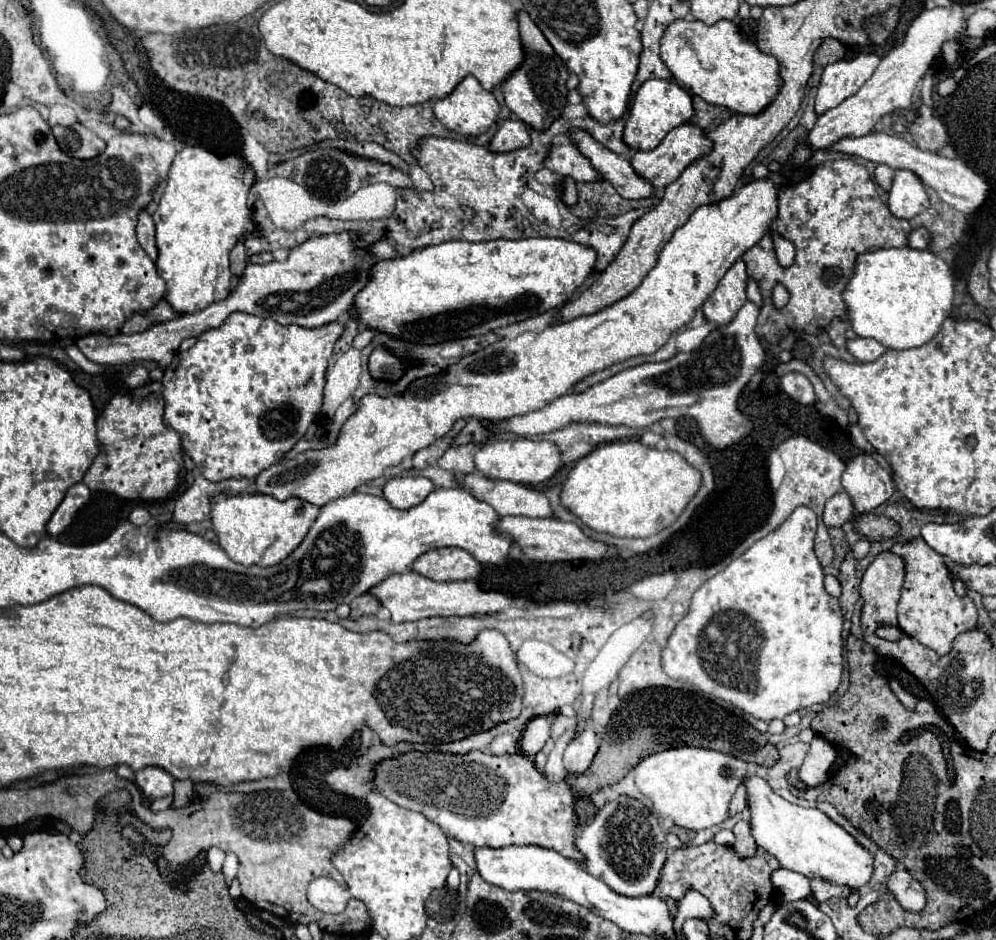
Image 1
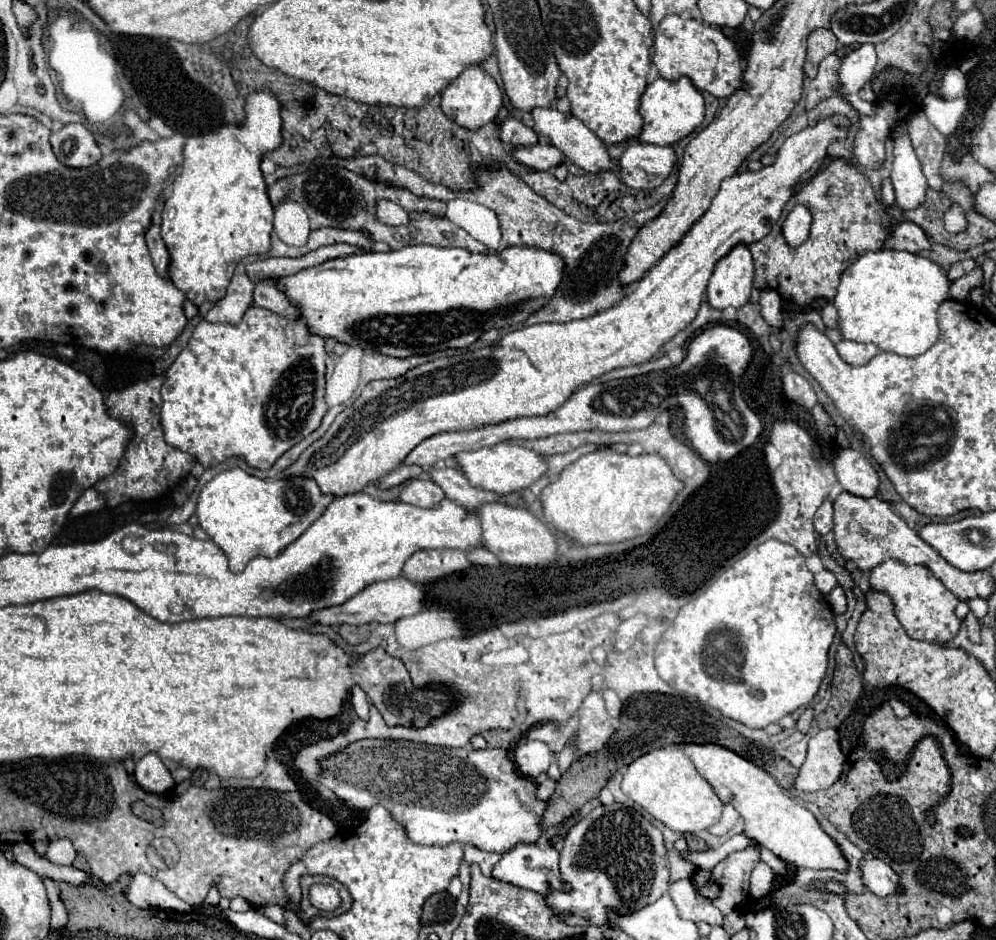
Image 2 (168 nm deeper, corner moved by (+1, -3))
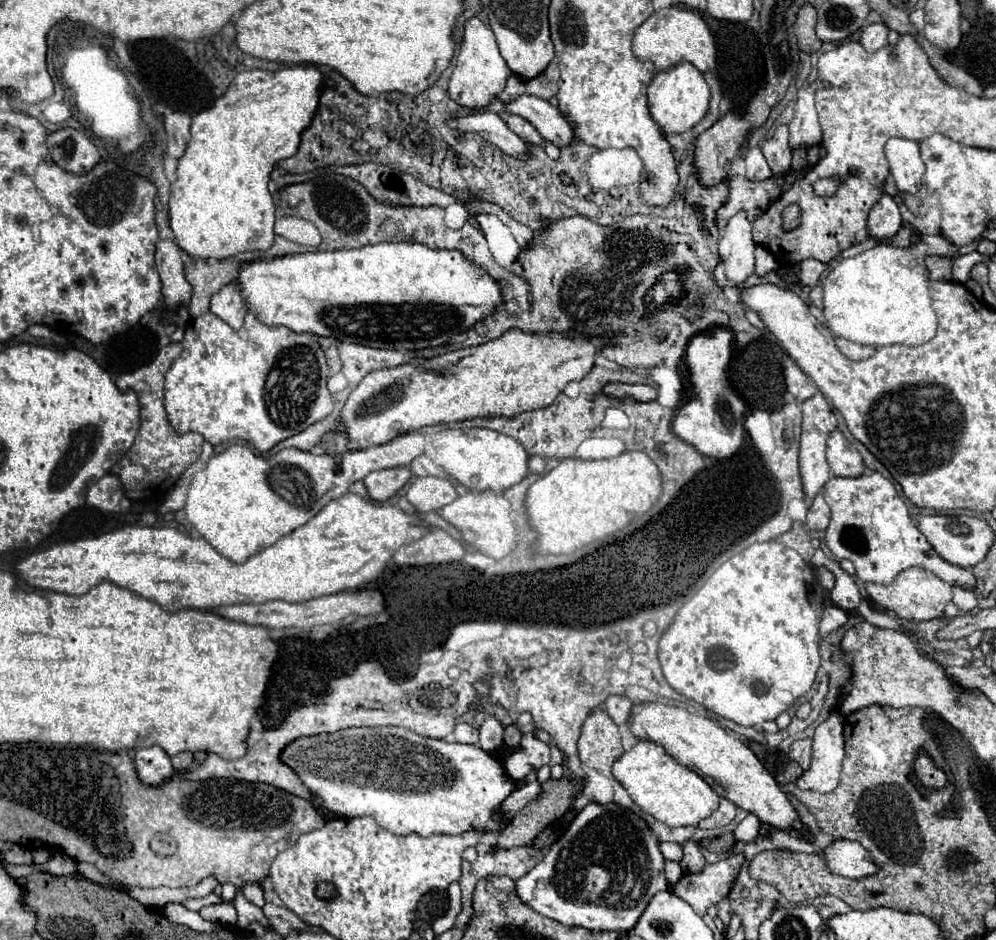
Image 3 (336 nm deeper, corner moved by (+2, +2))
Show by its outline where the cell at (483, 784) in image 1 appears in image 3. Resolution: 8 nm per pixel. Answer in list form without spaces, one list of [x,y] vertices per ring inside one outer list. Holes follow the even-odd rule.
[[[395,726],[347,728],[333,734],[299,738],[283,750],[281,760],[299,774],[303,784],[319,796],[321,804],[327,810],[349,818],[373,816],[379,826],[399,836],[457,836],[469,832],[471,828],[475,828],[477,832],[497,832],[509,822],[507,816],[507,820],[499,824],[499,820],[493,820],[493,812],[495,808],[499,808],[499,804],[503,804],[507,796],[511,796],[511,792],[515,792],[515,782],[511,782],[503,766],[479,746],[423,738],[411,730]]]

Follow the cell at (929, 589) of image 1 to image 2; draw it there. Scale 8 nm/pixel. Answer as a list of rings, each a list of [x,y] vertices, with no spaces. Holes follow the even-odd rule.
[[[884,561],[870,573],[870,589],[882,591],[892,599],[894,615],[912,639],[928,643],[948,643],[958,635],[960,619],[954,615],[960,599],[948,591],[924,565],[900,565],[900,561]]]

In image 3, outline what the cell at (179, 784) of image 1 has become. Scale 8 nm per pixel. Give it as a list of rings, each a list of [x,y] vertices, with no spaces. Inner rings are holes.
[[[181,752],[181,754],[177,754],[177,756],[171,758],[171,764],[173,764],[175,772],[187,770],[191,766],[191,762],[193,762],[193,754],[191,752]]]

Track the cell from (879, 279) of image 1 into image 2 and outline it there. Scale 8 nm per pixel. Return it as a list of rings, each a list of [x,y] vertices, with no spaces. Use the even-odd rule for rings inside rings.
[[[868,251],[848,265],[840,275],[838,291],[832,299],[838,311],[838,329],[844,339],[856,343],[874,343],[882,351],[890,351],[904,357],[916,357],[928,351],[938,341],[936,309],[948,299],[948,275],[934,261],[908,251]]]

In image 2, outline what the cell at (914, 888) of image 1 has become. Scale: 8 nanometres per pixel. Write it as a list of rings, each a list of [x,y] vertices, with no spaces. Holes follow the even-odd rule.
[[[862,859],[860,861],[860,871],[862,871],[862,883],[876,895],[886,897],[898,889],[898,877],[892,871],[890,865],[886,865],[880,859]]]

